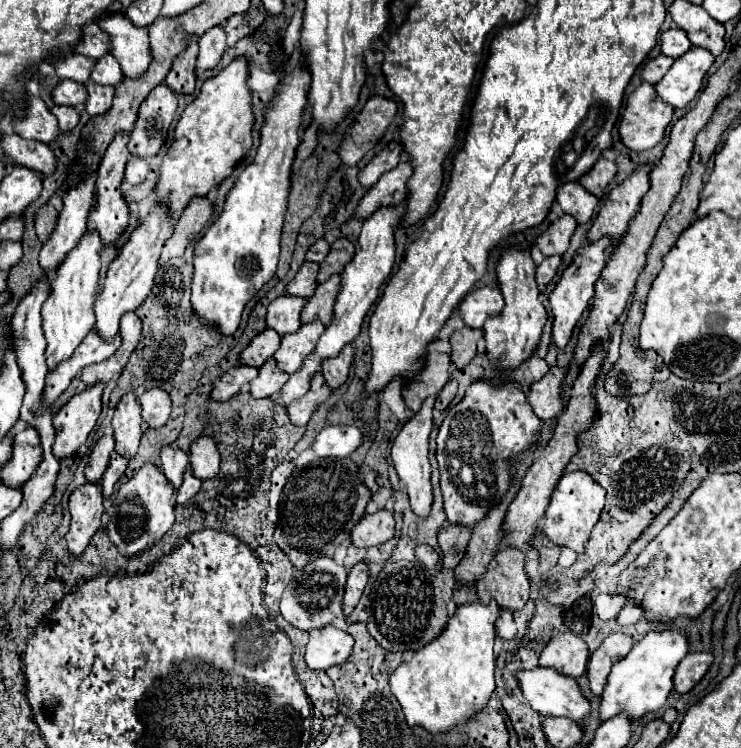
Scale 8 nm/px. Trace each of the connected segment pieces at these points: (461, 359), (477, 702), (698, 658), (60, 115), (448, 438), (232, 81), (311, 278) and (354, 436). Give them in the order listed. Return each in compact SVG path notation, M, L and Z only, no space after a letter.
M464 326L462 330L456 330L452 336L450 336L450 346L452 346L452 364L456 368L464 368L474 356L476 356L476 346L478 346L478 340L484 336L482 330L474 330L474 328L468 328Z
M490 600L490 604L482 602L464 602L454 610L454 614L448 618L448 624L440 636L436 636L432 642L422 646L414 652L410 662L402 662L392 674L390 674L390 688L392 694L402 704L402 712L406 716L406 722L420 724L428 732L446 732L454 724L462 724L462 720L468 720L474 716L484 704L488 702L488 696L494 690L494 622L500 616L500 606Z
M688 652L674 674L674 690L678 694L686 694L688 690L694 688L694 684L708 672L712 664L712 654L710 652Z
M54 106L52 114L58 120L58 130L60 132L70 132L78 124L78 120L80 120L78 110L76 108L68 108L68 106Z
M476 380L468 386L464 398L452 410L448 410L436 438L440 486L444 494L444 510L450 522L460 520L460 524L474 526L488 514L494 504L500 502L512 482L512 456L518 456L522 450L528 450L528 446L536 444L540 428L542 420L532 412L532 406L528 404L528 398L518 382L494 386L488 380Z
M240 56L220 74L208 78L196 100L182 112L174 130L174 142L160 164L160 176L154 184L156 202L164 204L170 214L180 214L194 196L208 196L212 188L232 174L236 164L252 148L254 116L246 82L248 64Z
M304 262L302 268L298 270L296 278L286 286L288 296L302 296L310 298L312 292L316 290L316 274L318 274L318 264L316 262Z
M326 426L316 442L314 442L314 452L320 458L344 458L350 456L358 446L362 444L362 432L356 426Z

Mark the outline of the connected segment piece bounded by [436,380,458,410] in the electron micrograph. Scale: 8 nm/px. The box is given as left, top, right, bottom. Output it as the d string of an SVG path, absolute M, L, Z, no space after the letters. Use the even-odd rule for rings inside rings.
M450 380L438 394L438 400L436 400L436 408L438 410L444 410L456 396L456 388L458 388L458 382L456 380Z

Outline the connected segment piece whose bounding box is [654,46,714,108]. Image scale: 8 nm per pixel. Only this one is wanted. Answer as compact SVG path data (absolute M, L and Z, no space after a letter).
M690 48L686 54L674 60L666 76L654 86L656 94L672 108L686 108L702 86L706 70L714 58L704 48Z

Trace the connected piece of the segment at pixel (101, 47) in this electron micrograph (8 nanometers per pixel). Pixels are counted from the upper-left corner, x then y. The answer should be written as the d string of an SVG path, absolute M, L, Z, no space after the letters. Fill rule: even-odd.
M88 22L82 28L82 36L74 46L74 52L98 60L100 56L108 54L108 36L104 36L104 32L96 26L96 22Z

